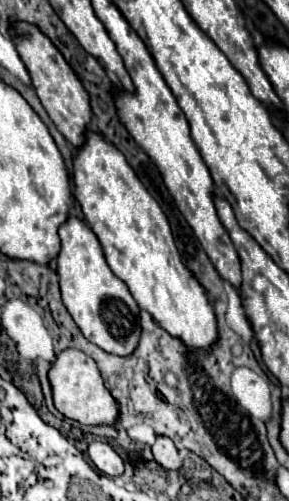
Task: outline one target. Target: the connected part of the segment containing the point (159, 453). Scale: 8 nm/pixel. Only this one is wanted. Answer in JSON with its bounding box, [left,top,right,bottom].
[151,435,183,471]

